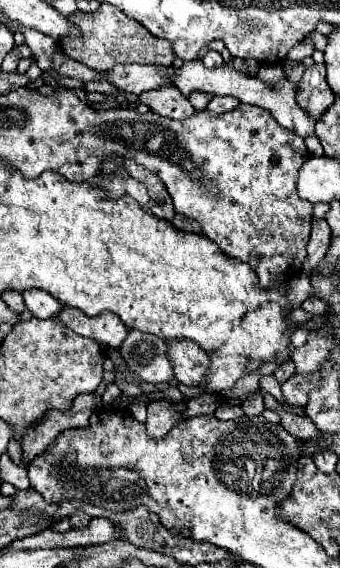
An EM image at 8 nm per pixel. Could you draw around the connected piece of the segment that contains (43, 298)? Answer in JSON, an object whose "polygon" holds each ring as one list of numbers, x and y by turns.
{"polygon":[[28,289,22,291,24,297,24,305,26,309,32,313,32,317,36,319,46,319,46,317,54,317,60,309,62,303,58,303,50,293,42,291,42,289]]}

